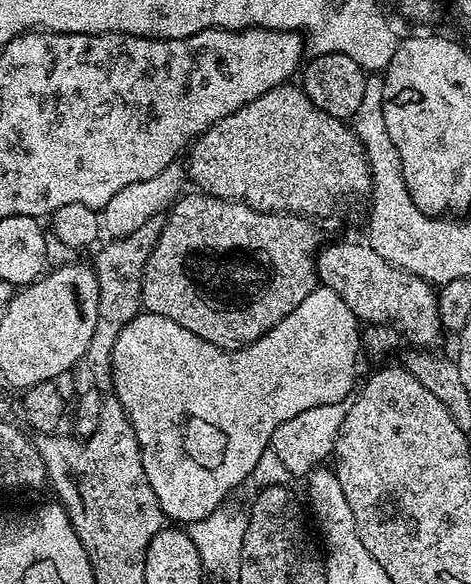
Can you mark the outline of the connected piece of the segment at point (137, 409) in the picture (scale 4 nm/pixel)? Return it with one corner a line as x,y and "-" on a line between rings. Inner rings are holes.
319,286
314,289
312,294
308,294
308,298
304,298
304,302
300,302
300,306
296,306
296,310
292,310
292,314
288,314
283,320
276,322
276,326
268,329
256,342
233,350
216,349
214,351
214,384
210,384
212,342
206,342
206,388
202,388
202,376
198,376
198,360
194,360
194,348
190,348
190,344
178,344
178,340
166,340
166,336
170,336
170,332
174,332
174,336
191,336
192,334
192,330
184,330
184,326
172,322
172,318
164,318
160,314
152,314
145,310
139,312
136,318
132,318
132,322
128,322
128,326
124,326
124,330
120,330
120,338
116,338
116,346
112,350
110,372
115,376
113,392
118,395
120,405
127,412
132,428
136,432
146,432
146,428
162,428
162,424
186,424
186,420
202,420
202,452
142,452
144,474
148,476
149,482
152,482
152,490
156,490
156,498
162,507
163,517
170,519
171,516
174,519
171,521
187,526
198,519
206,518
213,511
225,505
228,500
226,495
233,488
240,487
242,483
245,485
249,481
256,462
259,461
263,452
270,448
272,432
282,422
287,422
296,414
300,414
304,410
311,410
312,407
328,406
330,403
340,402
355,391
354,379
358,376
358,352
360,356
360,321
357,316
352,314
348,302
344,302
344,298
340,298
340,294
336,294
336,290

